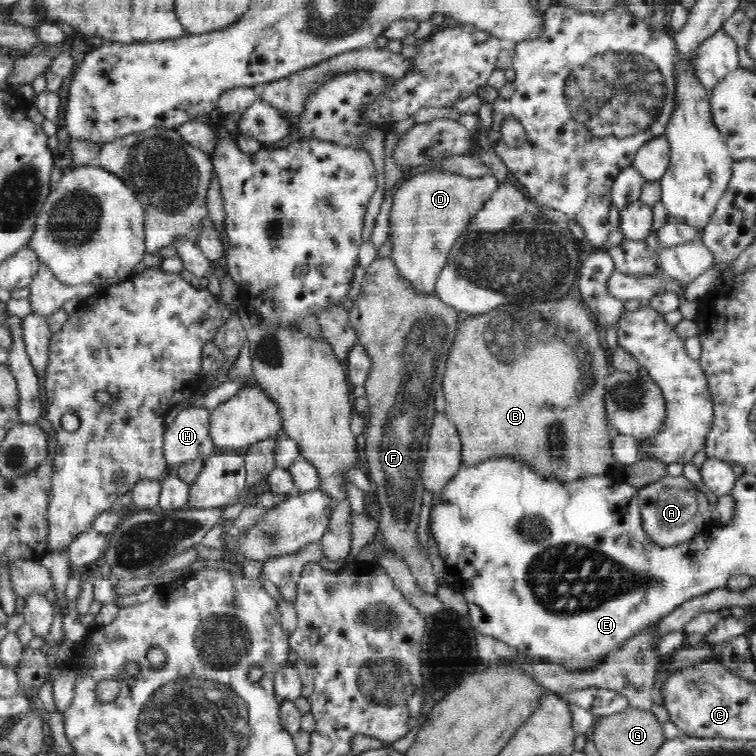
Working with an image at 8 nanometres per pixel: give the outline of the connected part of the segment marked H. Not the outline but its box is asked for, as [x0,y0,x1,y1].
[164,403,218,471]

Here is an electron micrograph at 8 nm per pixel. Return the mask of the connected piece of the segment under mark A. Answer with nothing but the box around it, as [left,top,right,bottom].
[638,470,712,548]

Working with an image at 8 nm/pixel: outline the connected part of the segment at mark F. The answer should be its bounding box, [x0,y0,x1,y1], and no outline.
[348,258,464,595]

